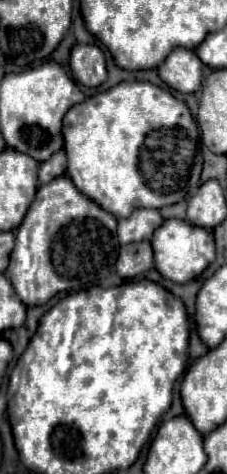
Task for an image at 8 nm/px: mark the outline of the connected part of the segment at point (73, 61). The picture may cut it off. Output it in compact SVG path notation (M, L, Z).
M74 45L70 55L70 69L86 87L98 87L106 81L106 61L98 45Z

